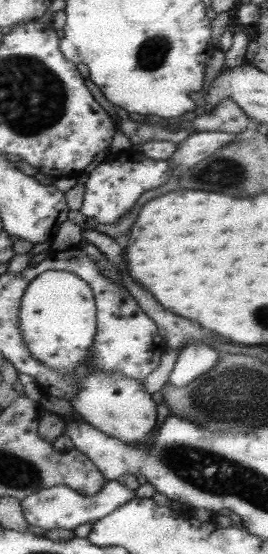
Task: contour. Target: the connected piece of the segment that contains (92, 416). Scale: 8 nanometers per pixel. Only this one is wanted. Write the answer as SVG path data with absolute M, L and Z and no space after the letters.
M45 271L29 285L21 300L19 323L24 335L23 343L35 359L74 379L78 392L69 403L83 422L125 443L144 441L153 430L158 406L145 392L142 383L95 366L95 313L94 298L82 278L66 271Z

